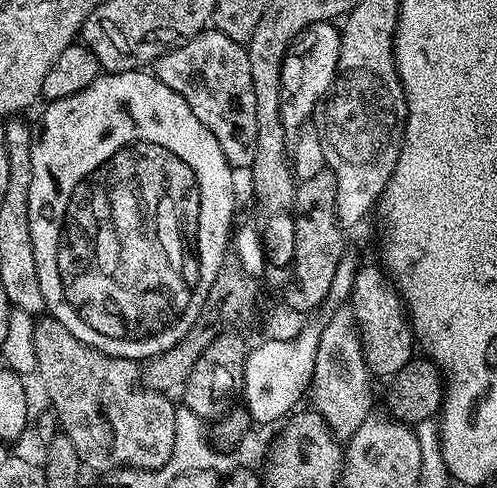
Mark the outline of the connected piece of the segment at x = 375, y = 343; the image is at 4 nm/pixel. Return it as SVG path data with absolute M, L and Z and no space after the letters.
M364 264L356 271L350 309L360 332L360 341L364 344L364 358L368 362L369 371L376 376L395 376L414 357L414 335L400 293L392 285L387 273L379 265L376 266Z

